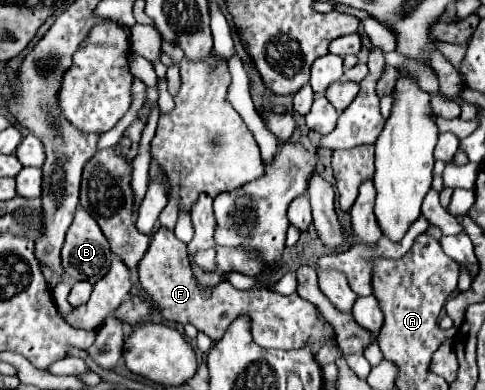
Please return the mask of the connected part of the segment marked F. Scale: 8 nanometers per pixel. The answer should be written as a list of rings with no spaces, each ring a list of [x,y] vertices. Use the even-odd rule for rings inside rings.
[[[159,227],[153,237],[145,257],[137,265],[139,283],[145,293],[161,313],[163,319],[187,325],[191,323],[197,331],[209,335],[213,341],[219,341],[227,327],[239,317],[247,315],[251,319],[253,341],[263,349],[301,349],[311,347],[315,355],[323,345],[337,345],[333,327],[323,321],[319,311],[301,299],[297,293],[283,297],[277,293],[267,293],[267,289],[239,291],[229,283],[219,283],[203,287],[191,273],[191,263],[187,259],[187,245],[175,237],[167,227]]]

